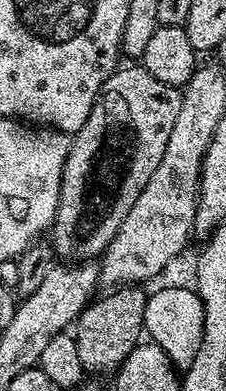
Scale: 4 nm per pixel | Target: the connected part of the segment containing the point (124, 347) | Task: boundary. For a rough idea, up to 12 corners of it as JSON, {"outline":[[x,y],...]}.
{"outline":[[146,288],[98,294],[75,324],[86,373],[116,372],[142,342]]}

